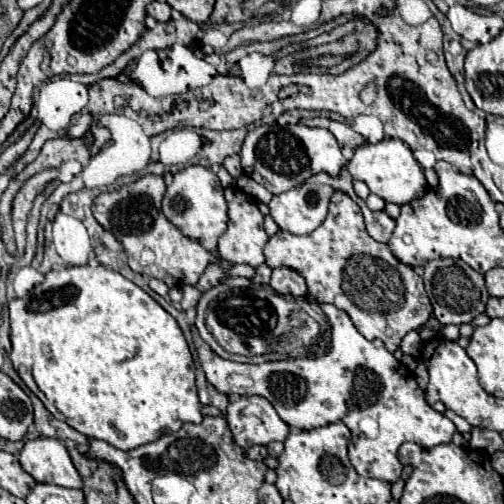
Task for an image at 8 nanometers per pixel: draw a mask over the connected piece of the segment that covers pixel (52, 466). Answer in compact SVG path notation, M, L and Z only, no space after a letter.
M34 438L20 450L20 466L36 480L62 488L82 488L82 478L76 472L68 448L56 438Z

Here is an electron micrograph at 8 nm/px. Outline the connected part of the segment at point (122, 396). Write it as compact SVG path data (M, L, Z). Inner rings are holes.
M66 266L66 268L54 268L46 274L46 280L32 288L24 298L16 298L10 302L10 340L12 340L12 352L10 360L18 376L24 380L24 384L42 400L42 404L48 408L48 412L62 420L68 422L74 430L86 434L88 438L104 440L120 450L132 450L136 446L148 444L156 438L160 438L164 432L176 432L182 428L182 424L192 422L200 424L202 422L202 404L198 400L198 390L194 384L194 374L192 374L192 354L186 344L186 338L178 326L178 322L156 302L152 300L142 288L138 288L134 282L124 278L122 274L108 270L104 266Z

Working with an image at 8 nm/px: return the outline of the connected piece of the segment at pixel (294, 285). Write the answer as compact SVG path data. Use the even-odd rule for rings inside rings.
M274 268L272 270L272 280L270 286L284 296L306 296L308 294L308 286L304 282L304 278L292 270L292 268Z

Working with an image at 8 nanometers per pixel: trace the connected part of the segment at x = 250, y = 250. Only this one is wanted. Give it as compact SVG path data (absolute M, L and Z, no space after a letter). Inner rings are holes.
M226 188L224 190L226 202L228 202L228 230L220 236L218 248L222 248L222 260L232 264L250 264L250 266L262 266L264 264L264 246L268 242L268 234L264 232L264 216L258 210L258 202L246 194L240 188Z

